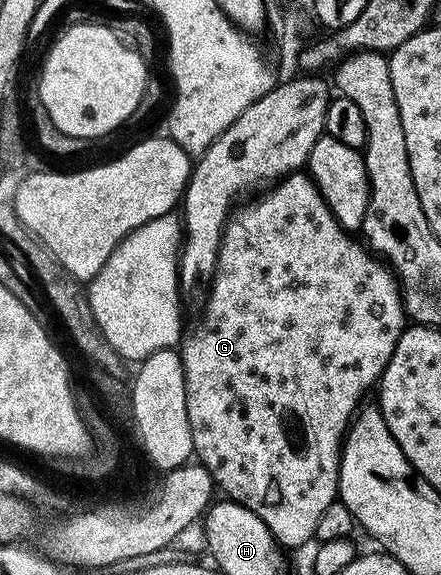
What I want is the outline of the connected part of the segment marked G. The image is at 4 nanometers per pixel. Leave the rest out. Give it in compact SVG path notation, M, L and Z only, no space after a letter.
M309 174L287 175L271 191L274 192L264 196L259 203L250 203L247 207L239 206L231 214L222 235L218 265L209 284L210 296L206 299L202 324L191 335L189 332L183 338L180 354L186 370L188 421L192 425L197 462L210 471L215 484L221 490L223 487L233 502L256 513L256 517L260 517L260 521L268 525L268 529L283 548L302 547L309 539L311 541L315 538L321 515L339 498L338 478L346 436L363 406L362 398L381 384L392 361L392 353L396 353L396 345L400 345L400 337L408 329L408 316L406 305L402 301L402 289L393 270L361 242L358 244L354 240L355 236L338 224L330 204Z

